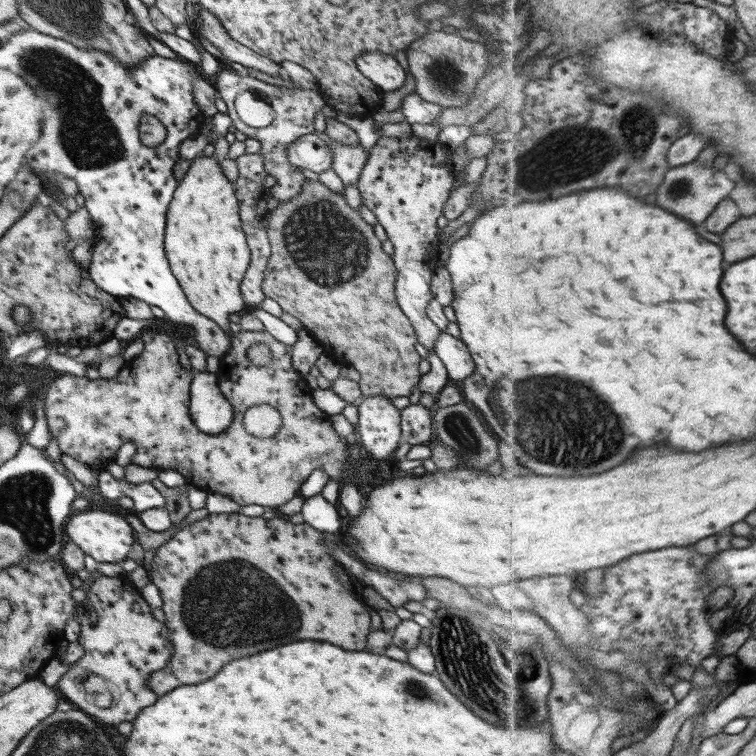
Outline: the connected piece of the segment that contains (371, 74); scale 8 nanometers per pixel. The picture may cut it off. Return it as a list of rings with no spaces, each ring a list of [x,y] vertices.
[[[364,51],[355,59],[355,63],[357,70],[384,93],[396,91],[405,83],[407,72],[393,54]]]

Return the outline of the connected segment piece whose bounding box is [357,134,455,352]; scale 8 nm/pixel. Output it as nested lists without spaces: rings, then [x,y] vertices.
[[[414,135],[404,136],[404,138],[380,138],[372,147],[360,178],[358,178],[357,188],[362,196],[363,205],[376,215],[386,231],[388,240],[392,242],[394,255],[391,257],[398,272],[395,282],[395,294],[402,312],[408,316],[416,330],[417,342],[428,352],[435,352],[435,343],[440,337],[440,327],[426,315],[428,303],[433,299],[431,291],[432,275],[439,266],[439,228],[436,220],[444,216],[443,208],[448,201],[449,195],[454,186],[455,176],[448,165],[452,165],[452,152],[444,143],[430,142],[424,138]]]

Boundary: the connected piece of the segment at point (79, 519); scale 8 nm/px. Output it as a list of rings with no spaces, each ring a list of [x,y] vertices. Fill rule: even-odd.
[[[104,510],[74,511],[66,525],[66,541],[74,543],[84,555],[91,556],[99,563],[121,563],[131,555],[133,543],[137,540],[132,526],[122,514]]]

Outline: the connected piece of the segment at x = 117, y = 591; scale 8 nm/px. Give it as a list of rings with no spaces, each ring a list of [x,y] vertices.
[[[96,575],[85,586],[86,599],[96,612],[96,623],[90,630],[81,630],[78,642],[84,648],[84,655],[77,662],[69,665],[69,670],[60,678],[56,689],[63,700],[86,714],[90,714],[97,722],[118,725],[121,722],[134,720],[138,710],[156,702],[156,693],[148,687],[151,675],[163,670],[170,661],[174,648],[168,638],[165,624],[154,618],[151,607],[145,602],[141,591],[126,577],[109,578]]]

